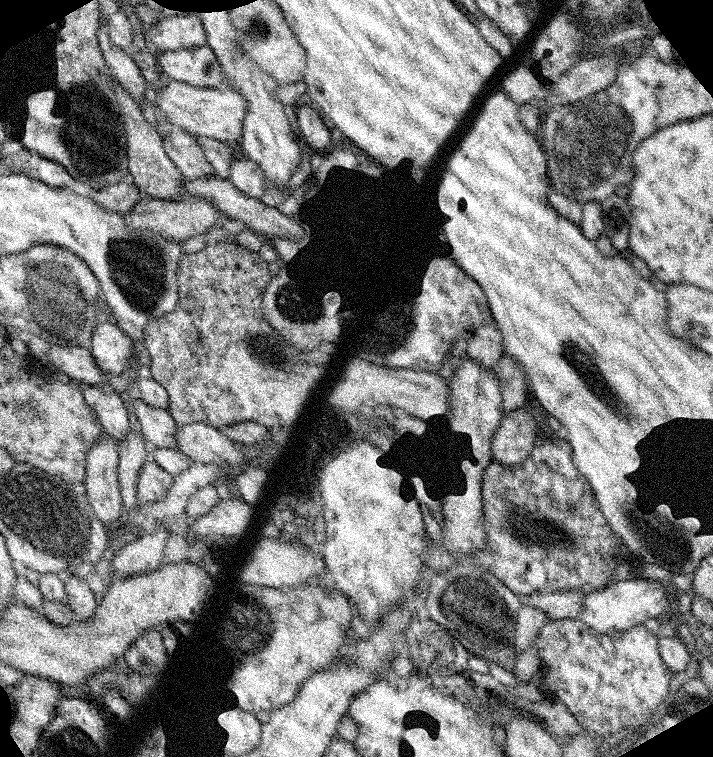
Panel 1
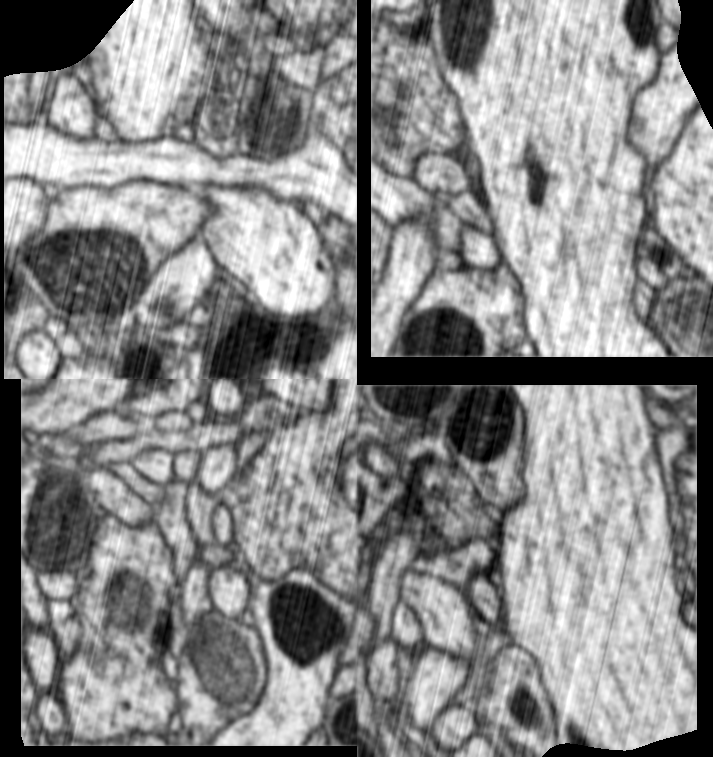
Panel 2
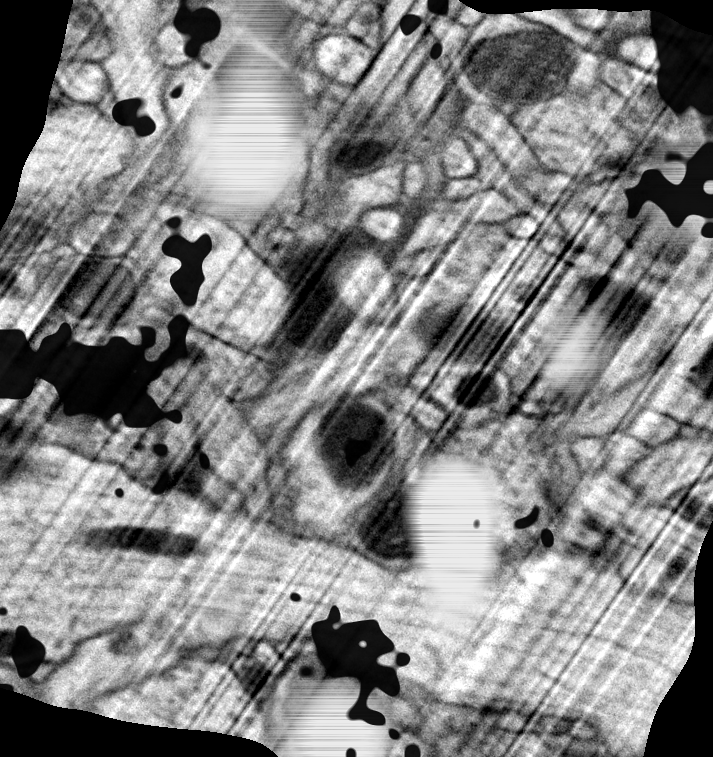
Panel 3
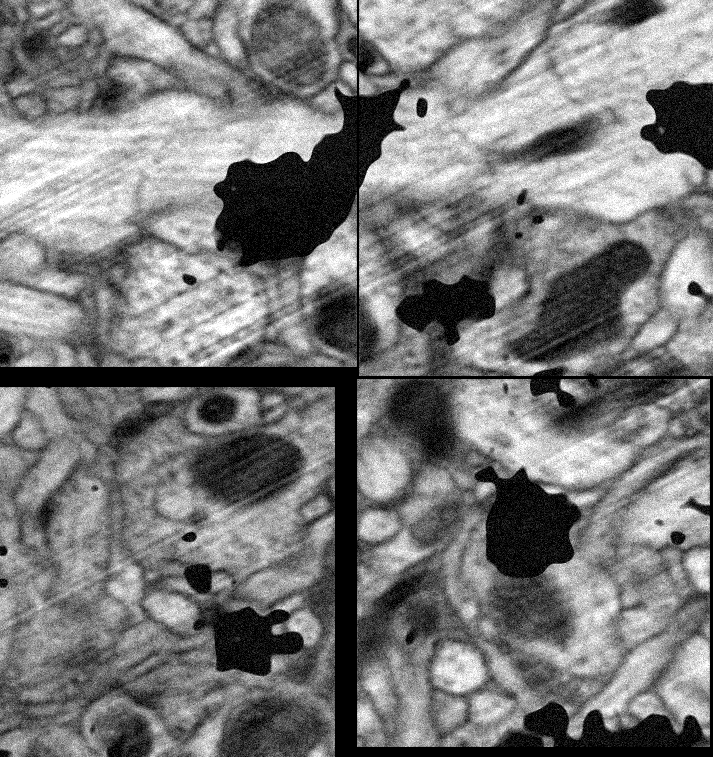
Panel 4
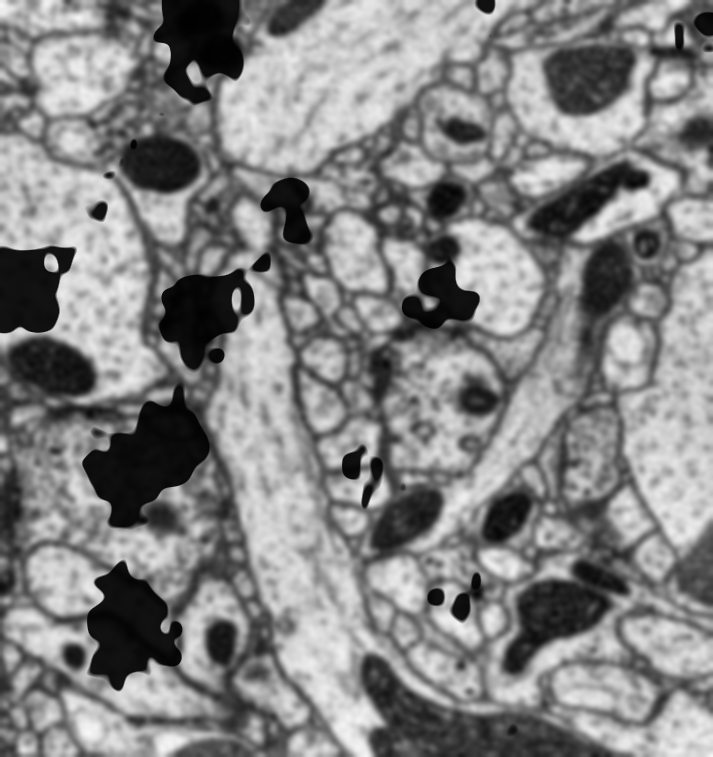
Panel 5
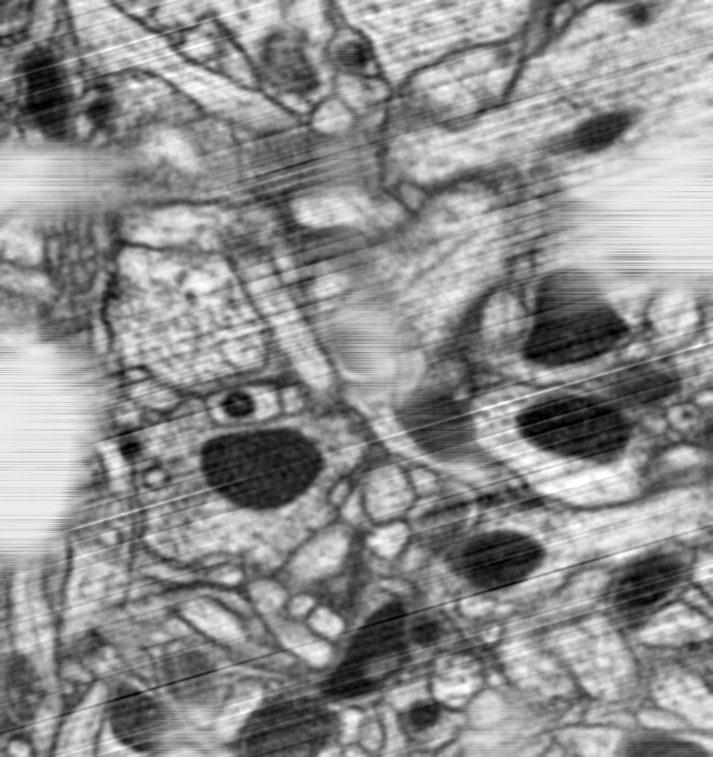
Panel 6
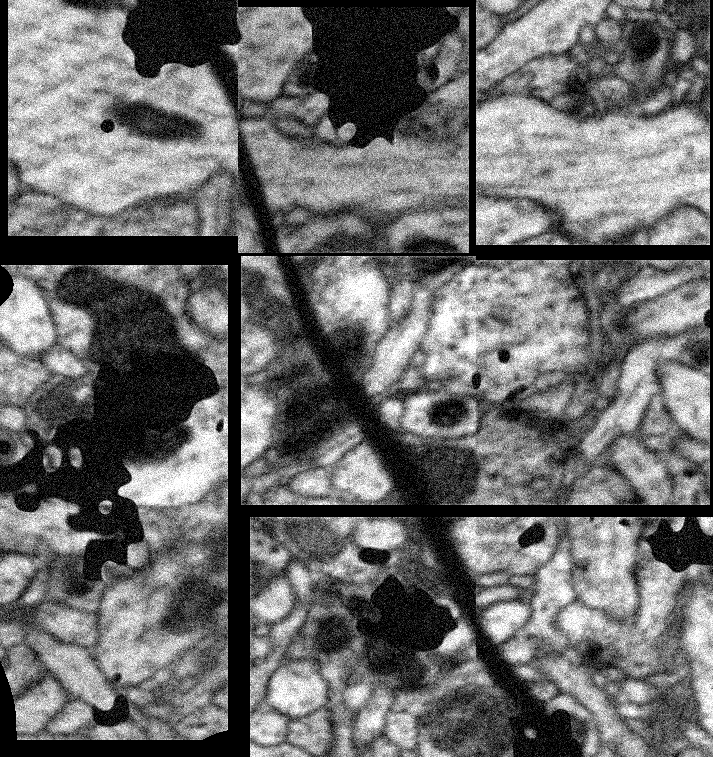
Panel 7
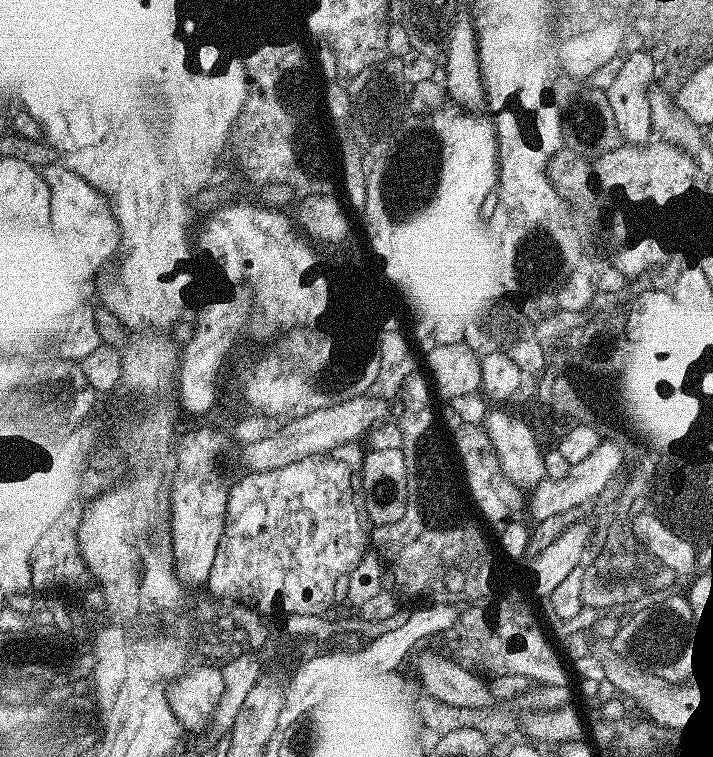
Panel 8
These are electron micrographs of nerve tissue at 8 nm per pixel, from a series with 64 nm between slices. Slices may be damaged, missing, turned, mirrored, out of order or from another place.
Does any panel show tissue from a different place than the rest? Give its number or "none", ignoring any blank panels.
5

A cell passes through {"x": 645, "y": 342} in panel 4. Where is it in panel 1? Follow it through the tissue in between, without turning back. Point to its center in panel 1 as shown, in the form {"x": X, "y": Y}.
{"x": 561, "y": 606}

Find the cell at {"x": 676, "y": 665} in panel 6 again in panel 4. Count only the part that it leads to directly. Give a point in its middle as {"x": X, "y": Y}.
{"x": 691, "y": 708}

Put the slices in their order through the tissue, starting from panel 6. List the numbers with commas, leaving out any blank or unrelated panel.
6, 8, 7, 4, 3, 1, 2

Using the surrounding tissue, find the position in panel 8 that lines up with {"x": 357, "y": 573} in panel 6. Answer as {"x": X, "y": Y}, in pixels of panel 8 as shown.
{"x": 532, "y": 408}

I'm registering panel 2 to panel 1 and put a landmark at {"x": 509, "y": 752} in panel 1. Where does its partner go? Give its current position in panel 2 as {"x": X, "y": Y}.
{"x": 192, "y": 1}

